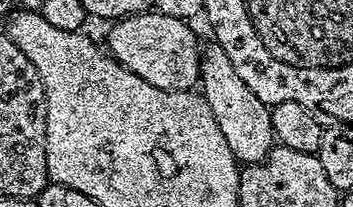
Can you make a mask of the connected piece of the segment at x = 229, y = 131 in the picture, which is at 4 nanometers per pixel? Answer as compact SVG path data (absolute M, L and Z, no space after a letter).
M217 44L204 45L201 50L201 93L213 116L225 142L233 152L235 161L240 164L264 162L270 157L277 145L276 134L271 119L272 107L267 106L253 92L249 92L249 84L237 76L237 68L233 68L233 60Z

